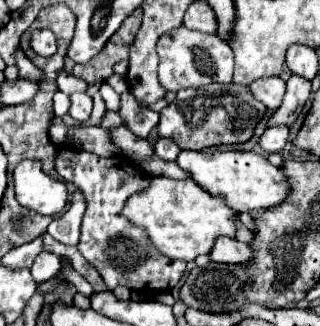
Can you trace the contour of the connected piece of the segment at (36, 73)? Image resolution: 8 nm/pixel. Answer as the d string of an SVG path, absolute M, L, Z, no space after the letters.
M23 51L17 53L17 67L19 67L19 77L21 77L21 79L37 81L37 79L43 77L43 71L39 71L39 69L23 55Z

